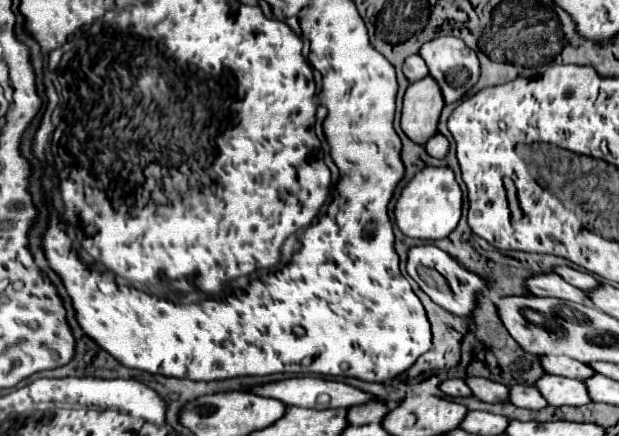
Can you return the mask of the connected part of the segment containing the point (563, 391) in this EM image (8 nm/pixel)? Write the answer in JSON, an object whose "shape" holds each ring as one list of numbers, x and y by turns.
{"shape":[[542,374,534,386,542,394,542,398,550,406,584,406,590,402,586,394,586,386,582,386,580,380,572,378,562,378,562,376,552,376,552,374]]}

